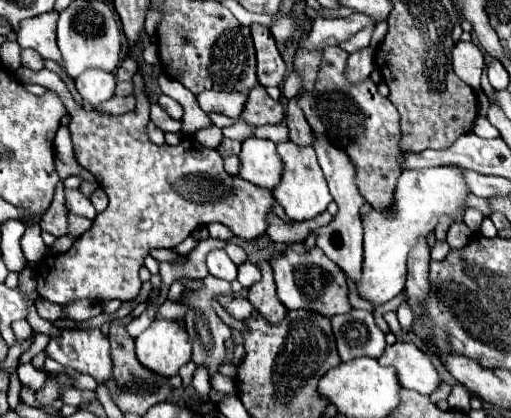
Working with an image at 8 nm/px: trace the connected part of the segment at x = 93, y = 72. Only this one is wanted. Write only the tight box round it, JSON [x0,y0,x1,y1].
[76,69,116,107]

